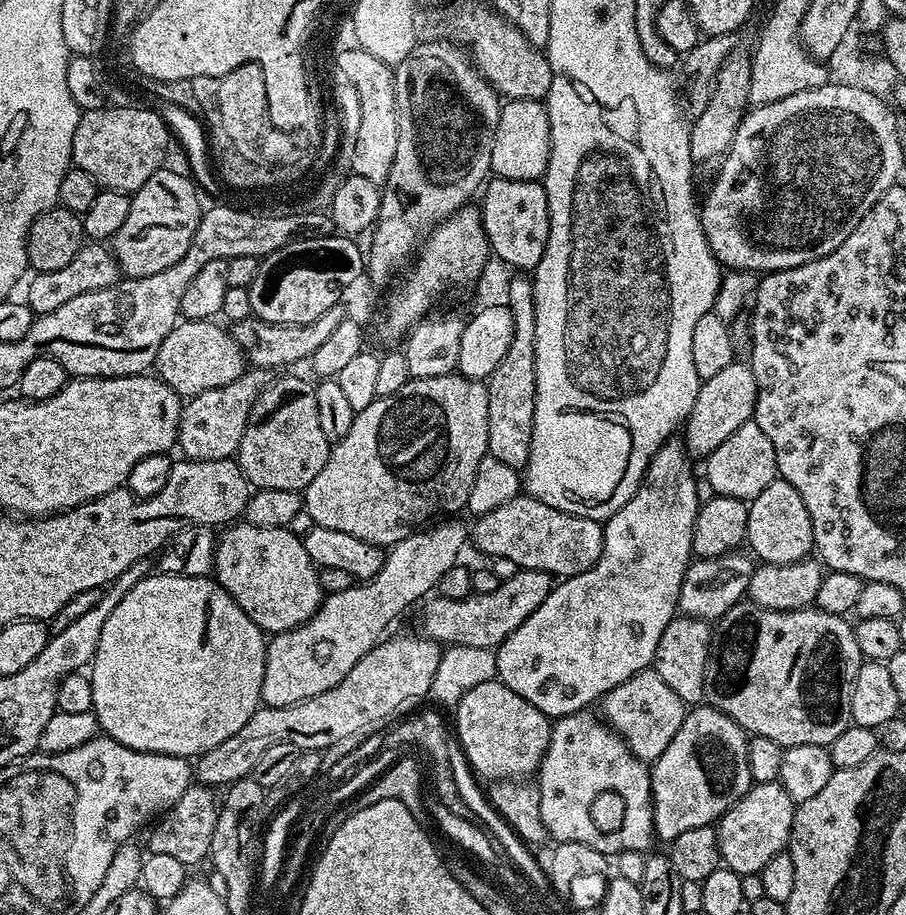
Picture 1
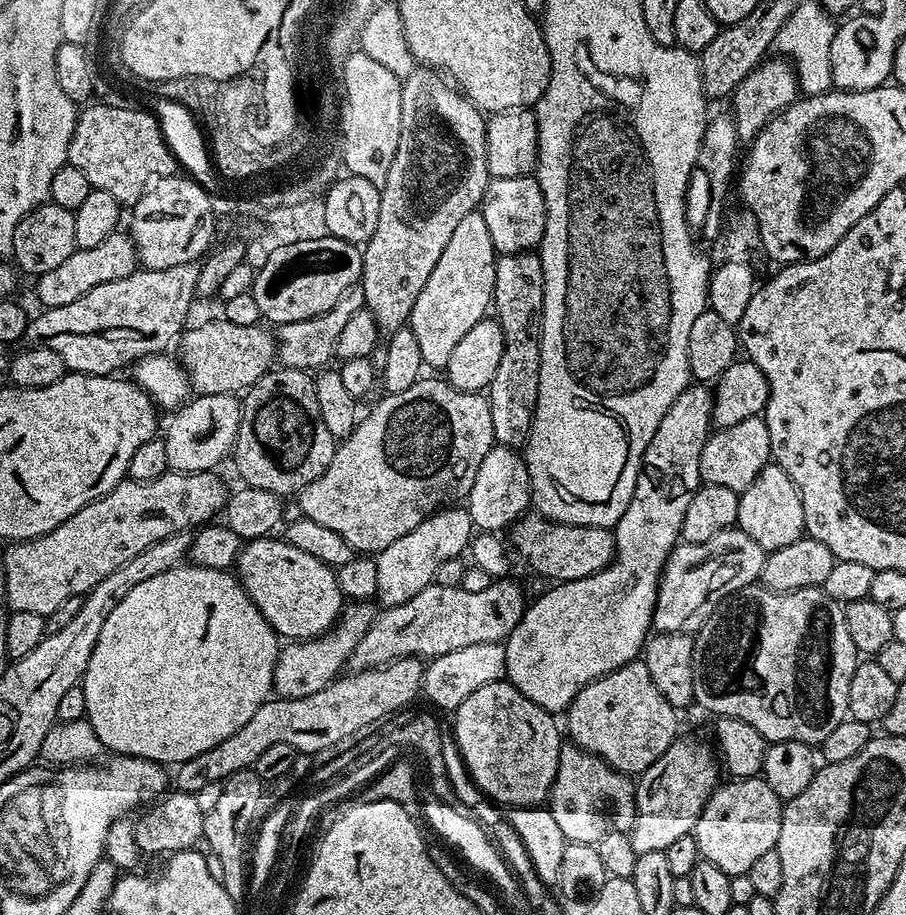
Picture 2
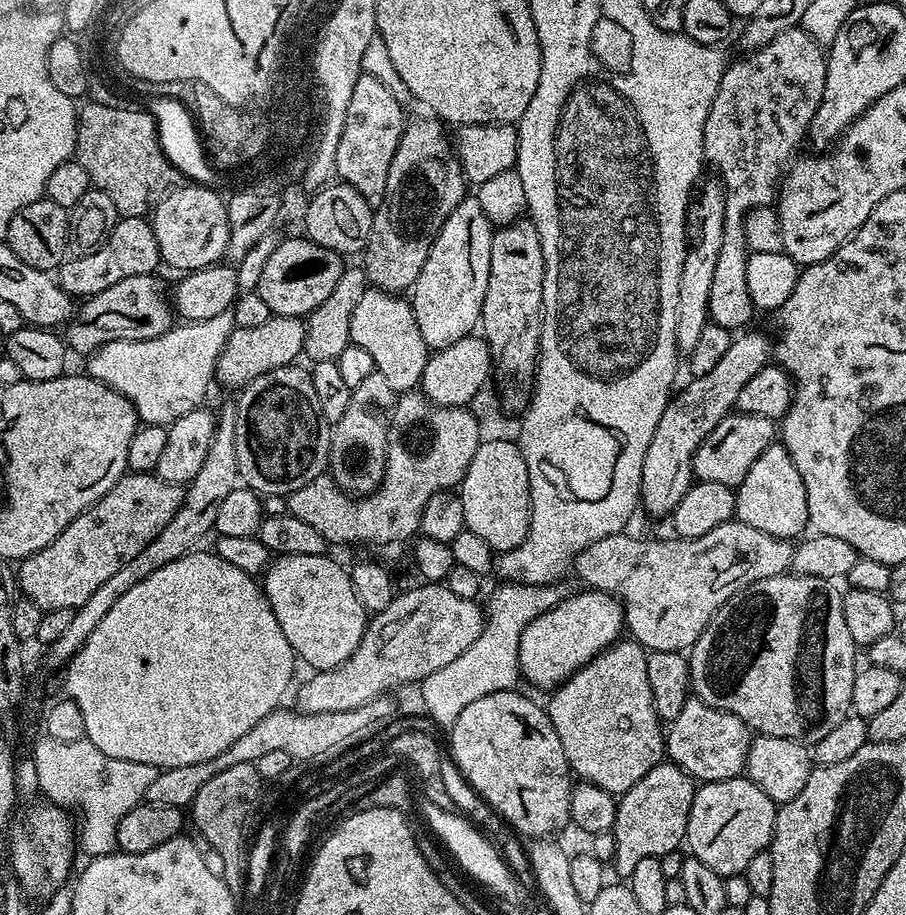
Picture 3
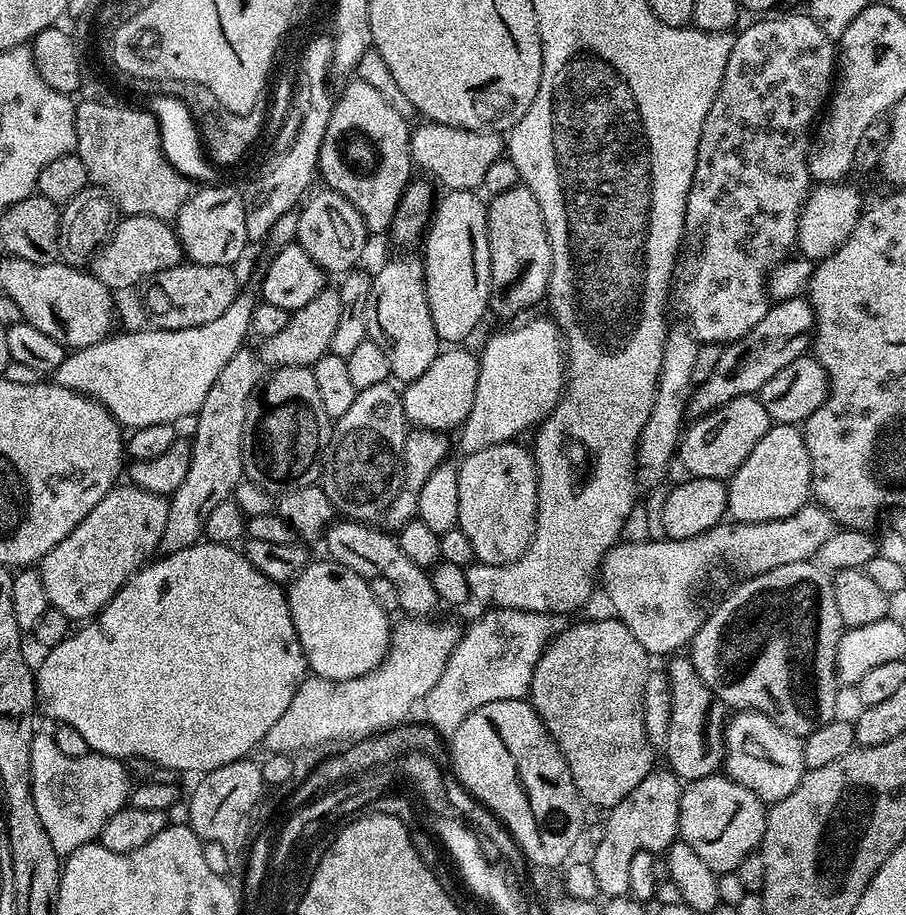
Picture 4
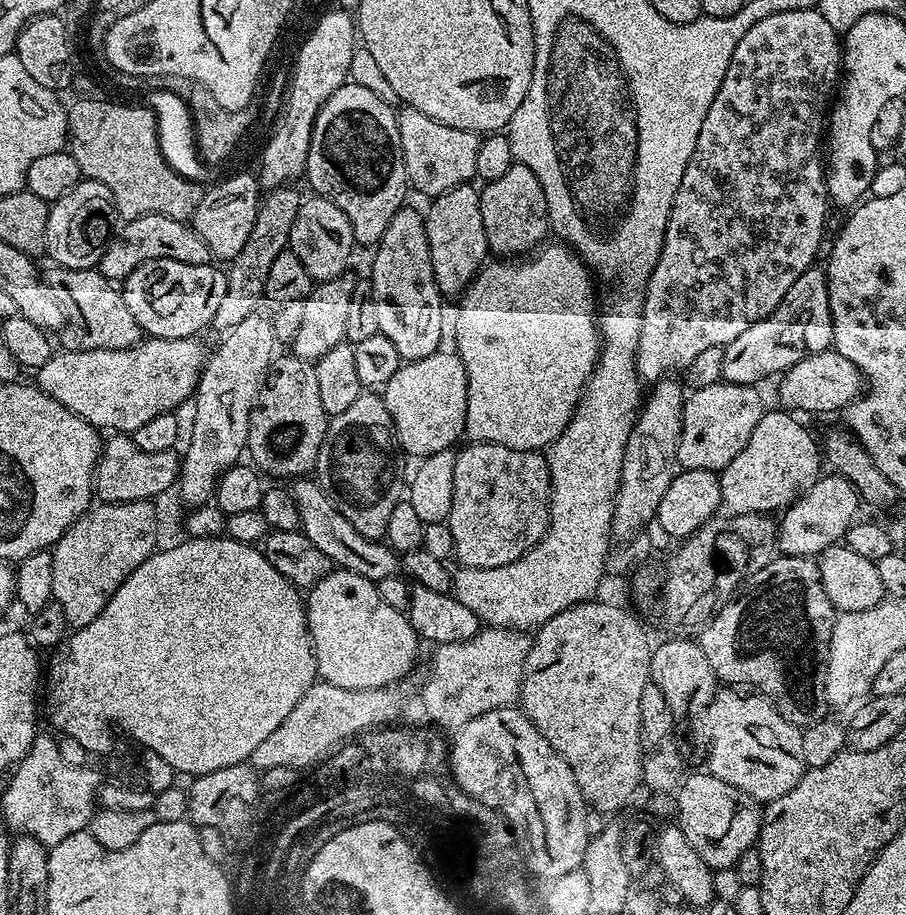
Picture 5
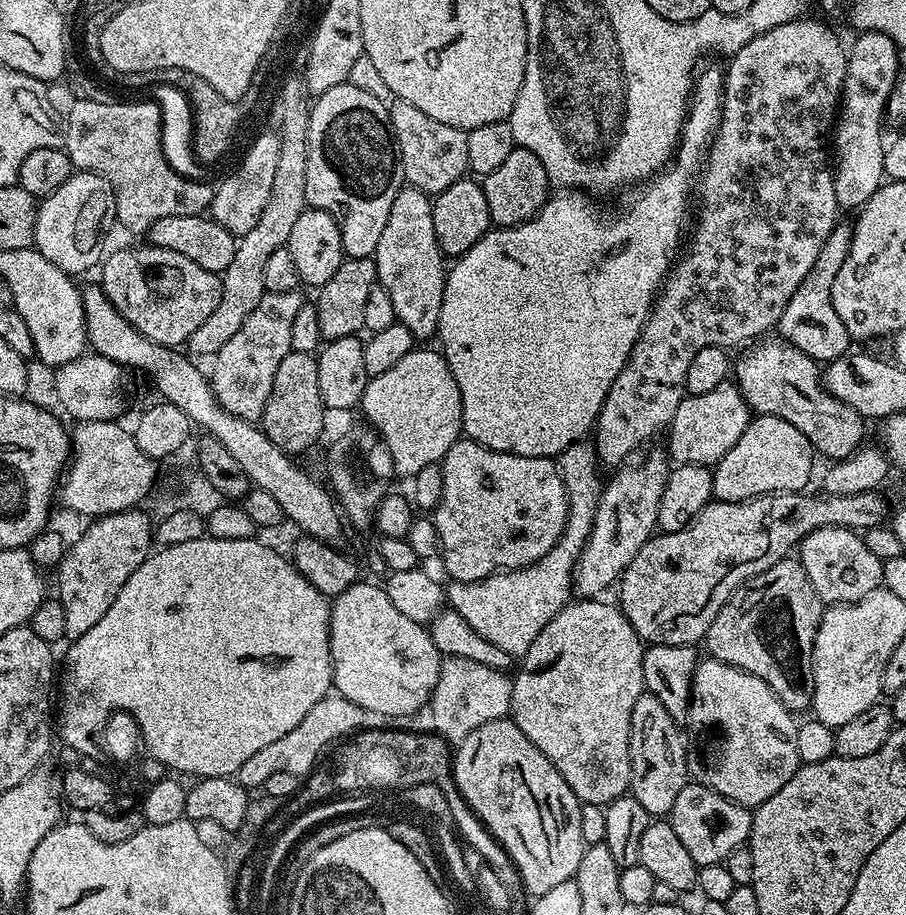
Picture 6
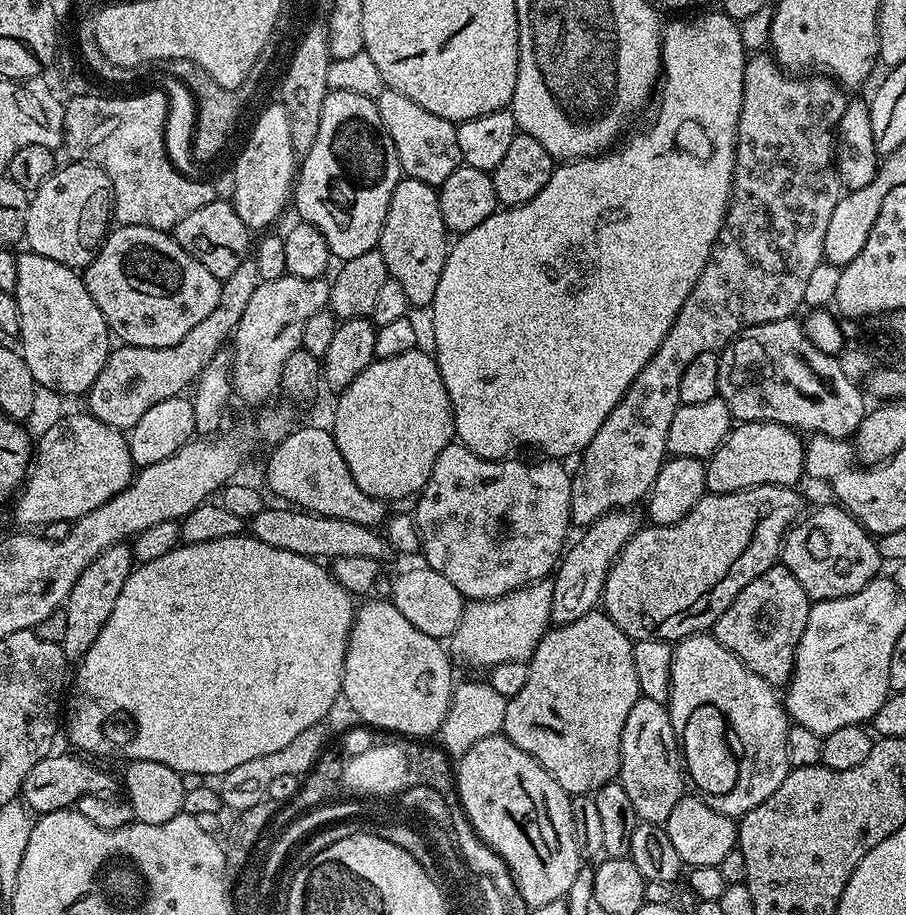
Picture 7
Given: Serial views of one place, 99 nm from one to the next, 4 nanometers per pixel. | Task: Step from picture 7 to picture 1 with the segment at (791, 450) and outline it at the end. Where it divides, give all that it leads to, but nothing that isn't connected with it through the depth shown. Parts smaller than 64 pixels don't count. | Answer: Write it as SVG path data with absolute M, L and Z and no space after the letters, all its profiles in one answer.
M776 479L748 504L747 547L752 547L751 555L766 564L796 564L809 559L814 552L814 526L802 497L790 482Z

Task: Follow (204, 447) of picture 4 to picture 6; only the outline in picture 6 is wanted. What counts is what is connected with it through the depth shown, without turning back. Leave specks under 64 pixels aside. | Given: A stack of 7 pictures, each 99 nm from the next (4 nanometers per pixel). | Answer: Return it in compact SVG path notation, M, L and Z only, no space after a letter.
M265 292L262 302L250 310L250 318L211 361L210 379L218 402L227 412L243 420L259 421L266 410L270 390L274 386L274 374L286 354L292 351L290 330L298 310L306 300L295 292Z

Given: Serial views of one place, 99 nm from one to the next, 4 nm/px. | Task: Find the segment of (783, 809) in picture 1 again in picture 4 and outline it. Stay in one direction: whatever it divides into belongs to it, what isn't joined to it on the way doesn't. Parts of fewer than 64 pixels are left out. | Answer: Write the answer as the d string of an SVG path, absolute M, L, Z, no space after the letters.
M727 774L707 776L683 785L680 793L680 831L678 836L690 846L694 846L698 858L702 858L702 862L706 862L706 866L710 866L718 874L735 872L740 867L742 858L746 858L750 853L759 849L760 840L764 837L767 817L765 801L760 800L758 794L746 790L746 786L742 786Z

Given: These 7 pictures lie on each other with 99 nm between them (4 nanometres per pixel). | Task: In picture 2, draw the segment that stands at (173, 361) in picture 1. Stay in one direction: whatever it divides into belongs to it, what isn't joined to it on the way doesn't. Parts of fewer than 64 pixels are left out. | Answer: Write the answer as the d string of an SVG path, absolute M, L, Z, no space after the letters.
M217 318L191 328L179 337L178 360L187 373L191 391L197 396L243 393L258 383L277 359L275 335L260 324L234 326L234 322Z

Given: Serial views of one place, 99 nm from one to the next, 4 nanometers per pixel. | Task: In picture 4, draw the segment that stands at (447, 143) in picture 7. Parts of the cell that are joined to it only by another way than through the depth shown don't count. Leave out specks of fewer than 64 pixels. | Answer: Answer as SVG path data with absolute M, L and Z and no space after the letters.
M420 122L417 128L415 125L408 138L408 150L412 154L413 165L419 170L421 168L425 177L431 178L437 185L440 183L441 189L454 192L479 189L484 184L486 170L490 170L490 166L501 159L505 148L505 141L499 131L479 132L431 122Z

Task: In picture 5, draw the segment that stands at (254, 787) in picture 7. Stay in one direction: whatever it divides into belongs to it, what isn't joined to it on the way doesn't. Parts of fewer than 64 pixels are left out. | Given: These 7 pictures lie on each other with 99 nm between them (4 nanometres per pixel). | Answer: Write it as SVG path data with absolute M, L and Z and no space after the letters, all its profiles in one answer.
M317 682L298 698L298 706L286 714L280 723L257 746L250 761L257 773L274 770L274 766L290 766L297 770L312 770L328 759L337 748L381 726L388 726L404 708L404 696L399 687L389 686L374 690L346 690L342 686Z

